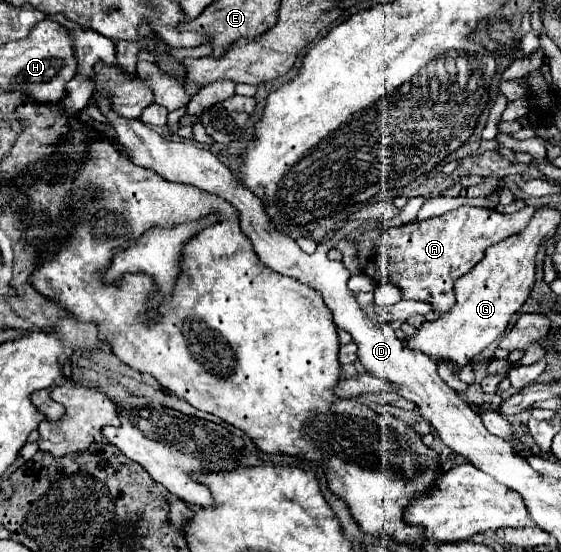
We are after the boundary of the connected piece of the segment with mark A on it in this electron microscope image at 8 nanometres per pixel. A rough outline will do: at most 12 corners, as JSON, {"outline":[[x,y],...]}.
{"outline":[[463,205],[359,237],[363,273],[403,299],[453,307],[455,281],[525,229]]}

